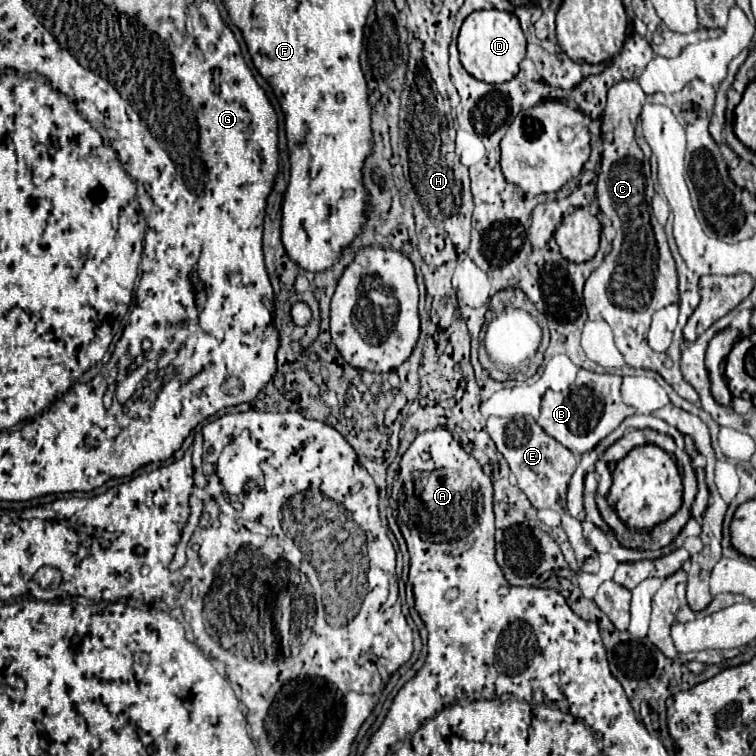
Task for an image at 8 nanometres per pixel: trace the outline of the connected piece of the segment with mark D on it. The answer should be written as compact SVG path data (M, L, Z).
M479 10L469 14L459 32L459 54L463 68L477 80L501 84L515 78L519 64L525 58L525 36L517 16L499 10Z

